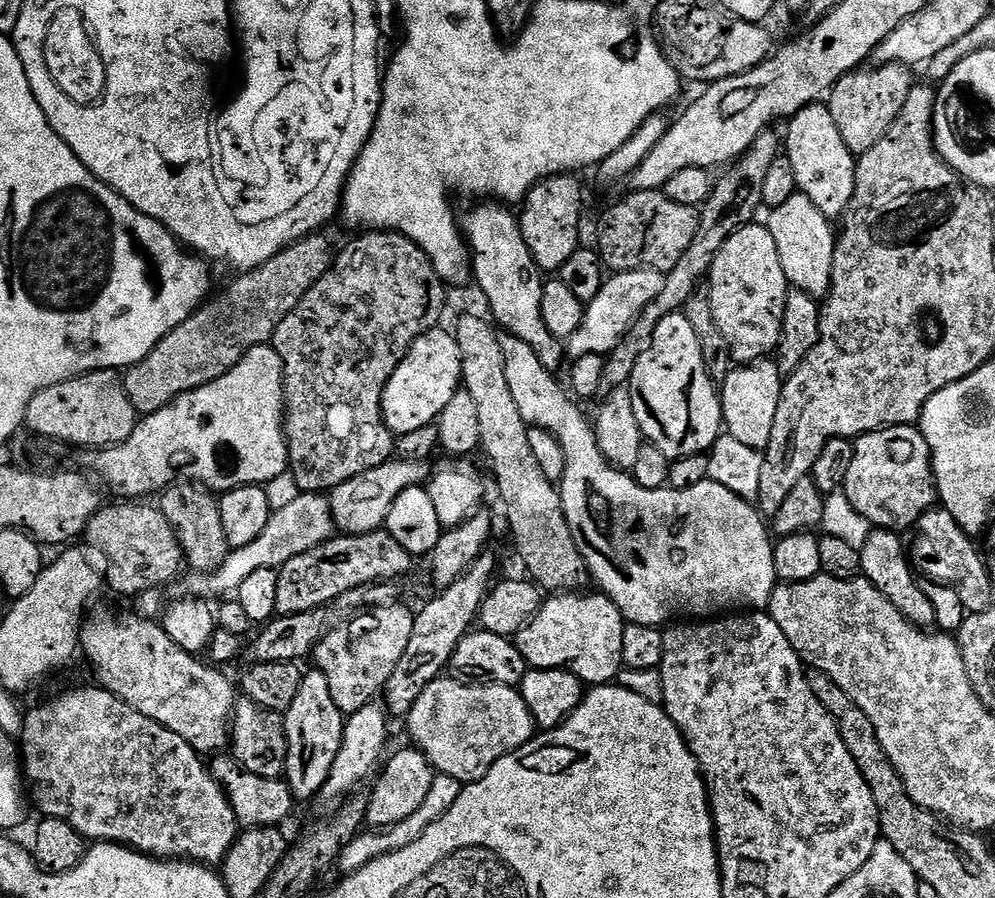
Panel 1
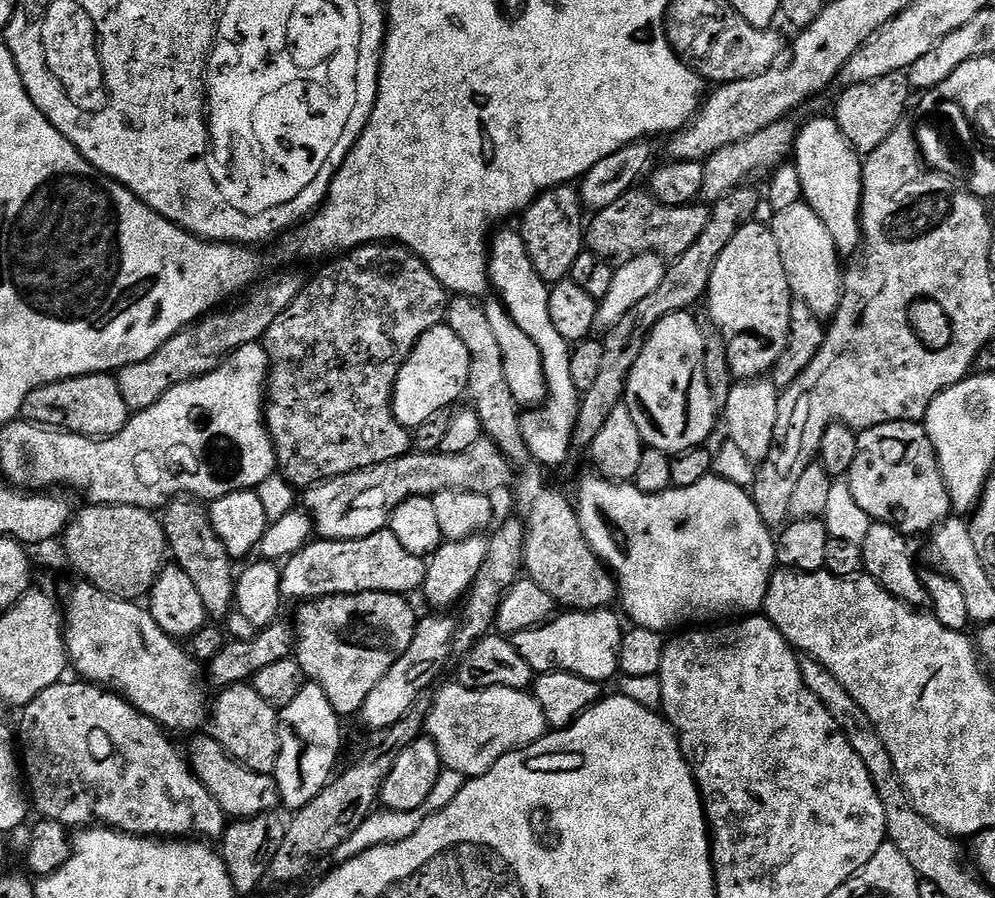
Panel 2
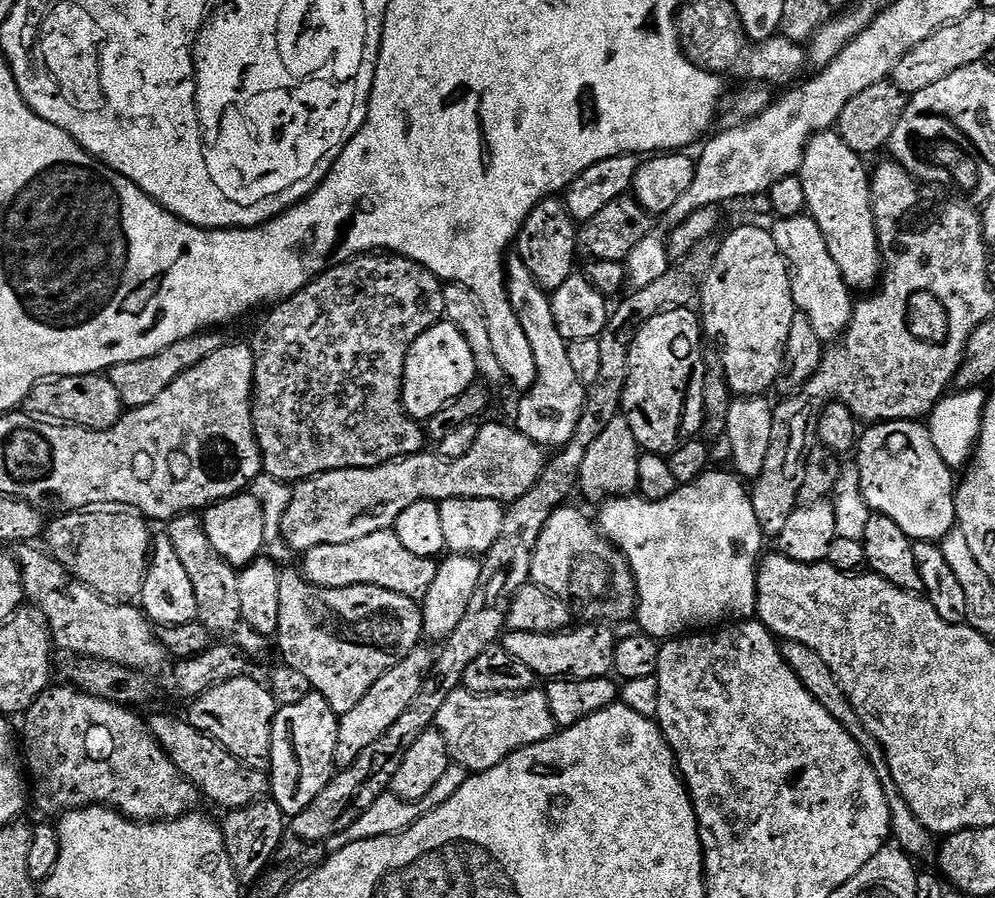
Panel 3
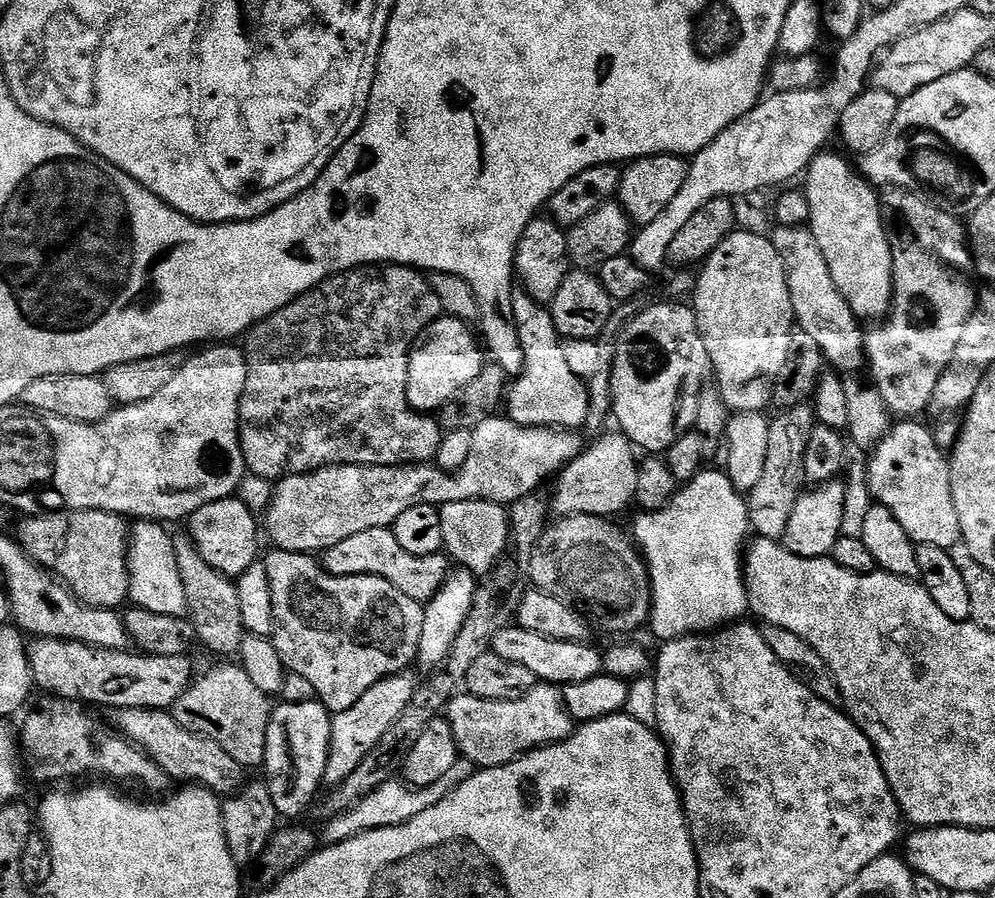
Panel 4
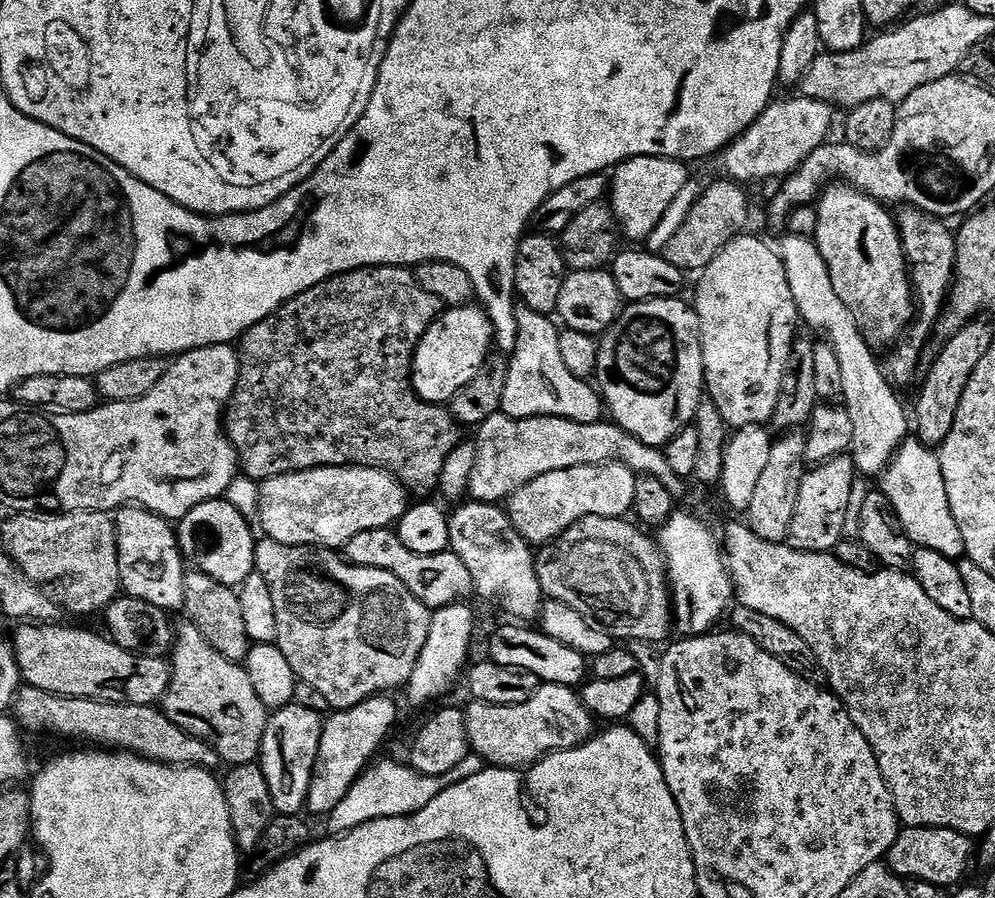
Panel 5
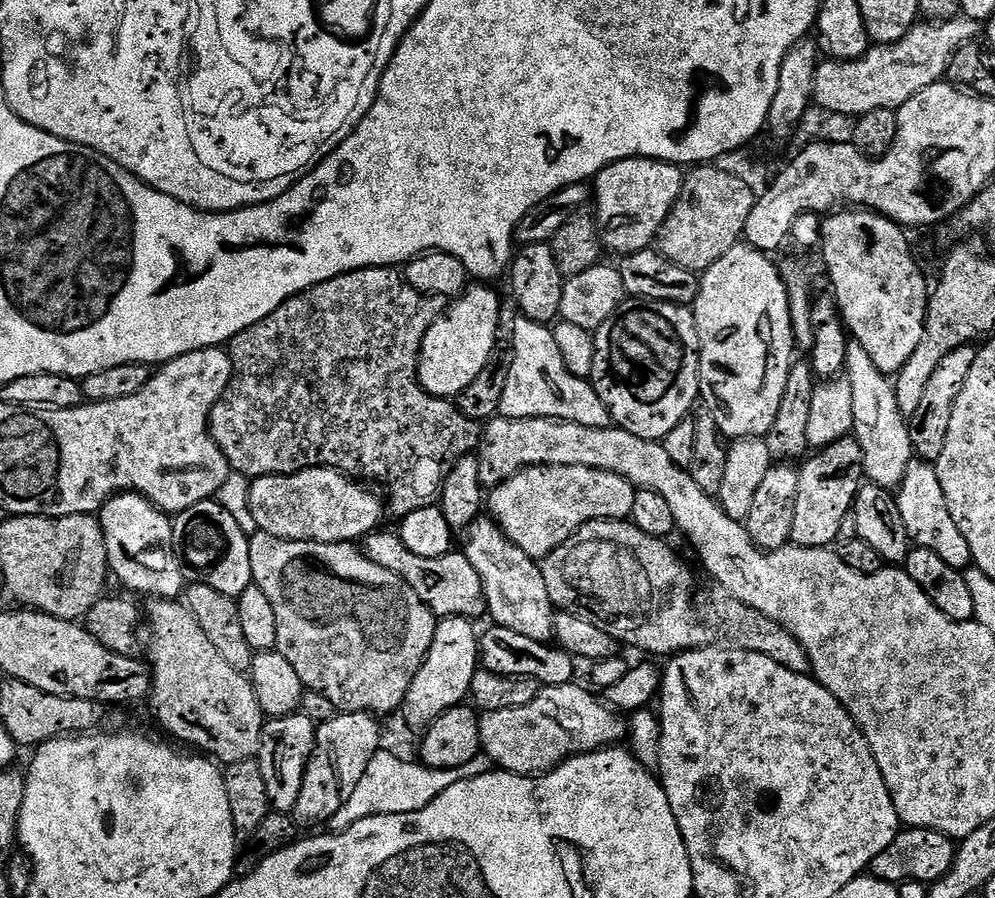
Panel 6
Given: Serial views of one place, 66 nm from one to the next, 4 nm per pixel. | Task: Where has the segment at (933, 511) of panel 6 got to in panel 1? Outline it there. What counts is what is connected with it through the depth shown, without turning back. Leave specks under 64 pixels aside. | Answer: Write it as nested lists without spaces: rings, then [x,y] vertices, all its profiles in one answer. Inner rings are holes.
[[[903,424],[893,428],[879,428],[877,432],[867,432],[859,437],[854,444],[854,462],[850,462],[850,471],[846,473],[842,490],[846,498],[850,498],[854,510],[858,510],[858,514],[862,514],[862,518],[866,518],[875,527],[905,530],[911,524],[912,527],[919,525],[921,518],[938,504],[936,479],[932,473],[932,455],[919,427]]]

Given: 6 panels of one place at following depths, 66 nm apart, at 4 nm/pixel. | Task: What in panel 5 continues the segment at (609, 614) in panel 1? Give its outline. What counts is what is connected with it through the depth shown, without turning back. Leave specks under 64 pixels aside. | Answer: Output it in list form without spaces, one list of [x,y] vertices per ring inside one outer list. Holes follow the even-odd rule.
[[[504,622],[500,629],[488,640],[487,659],[498,666],[510,666],[518,670],[532,672],[546,684],[561,684],[567,688],[576,688],[585,683],[590,672],[590,664],[578,650],[570,650],[570,646],[562,646],[562,642],[554,642],[545,632],[521,626],[516,622]]]

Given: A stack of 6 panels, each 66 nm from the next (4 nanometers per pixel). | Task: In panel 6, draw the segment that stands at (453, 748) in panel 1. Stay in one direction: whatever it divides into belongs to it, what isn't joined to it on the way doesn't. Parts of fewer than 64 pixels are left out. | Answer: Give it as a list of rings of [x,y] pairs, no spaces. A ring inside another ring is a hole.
[[[578,684],[544,686],[538,698],[526,702],[526,706],[483,713],[480,716],[483,755],[489,756],[497,769],[519,776],[539,776],[572,756],[619,745],[623,741],[620,739],[628,736],[625,717],[602,700],[600,704],[595,691],[579,688]]]

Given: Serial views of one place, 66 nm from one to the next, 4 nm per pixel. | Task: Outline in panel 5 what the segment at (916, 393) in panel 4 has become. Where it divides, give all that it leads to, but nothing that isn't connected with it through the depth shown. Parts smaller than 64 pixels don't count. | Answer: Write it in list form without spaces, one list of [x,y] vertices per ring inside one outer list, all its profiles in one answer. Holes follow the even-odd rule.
[[[904,206],[895,213],[896,226],[900,230],[900,241],[904,255],[910,265],[910,279],[914,289],[914,323],[906,338],[891,349],[892,357],[886,360],[886,375],[893,385],[908,384],[920,368],[920,355],[924,352],[924,343],[933,339],[934,329],[944,306],[948,303],[948,294],[956,278],[956,237],[953,229],[948,229],[943,219],[926,214],[911,206]]]

